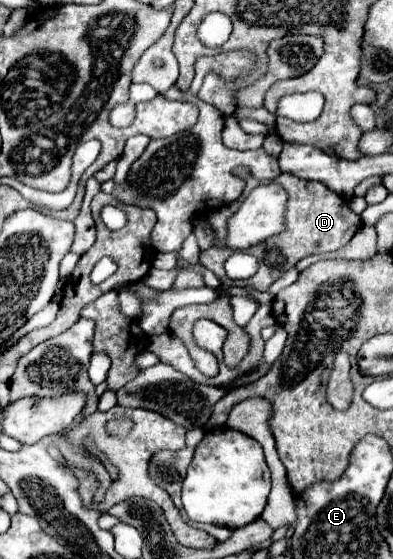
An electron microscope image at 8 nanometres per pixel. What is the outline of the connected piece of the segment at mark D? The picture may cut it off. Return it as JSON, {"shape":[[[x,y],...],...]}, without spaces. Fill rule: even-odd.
{"shape":[[[282,173],[267,185],[270,183],[282,185],[288,193],[286,215],[284,215],[286,229],[284,229],[284,233],[268,237],[260,245],[254,245],[252,255],[256,255],[260,267],[258,267],[256,275],[252,275],[248,279],[248,285],[258,291],[266,291],[284,271],[294,267],[302,257],[312,255],[312,253],[330,253],[330,251],[344,247],[352,239],[354,231],[358,231],[358,227],[362,225],[362,219],[358,215],[354,215],[350,211],[350,207],[346,205],[346,199],[340,197],[338,193],[330,191],[326,185],[322,185],[318,181],[306,181],[306,179],[298,179],[290,173]]]}

